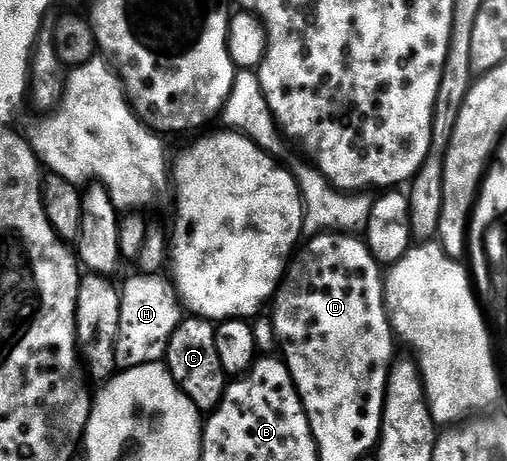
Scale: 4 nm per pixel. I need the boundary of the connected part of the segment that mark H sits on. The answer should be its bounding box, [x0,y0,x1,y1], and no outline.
[115,273,184,370]

